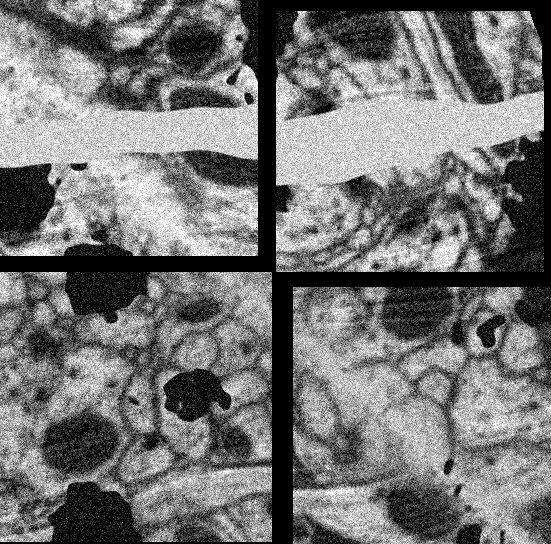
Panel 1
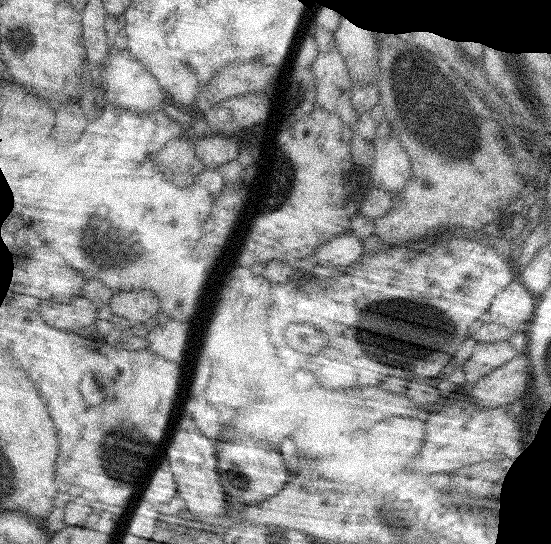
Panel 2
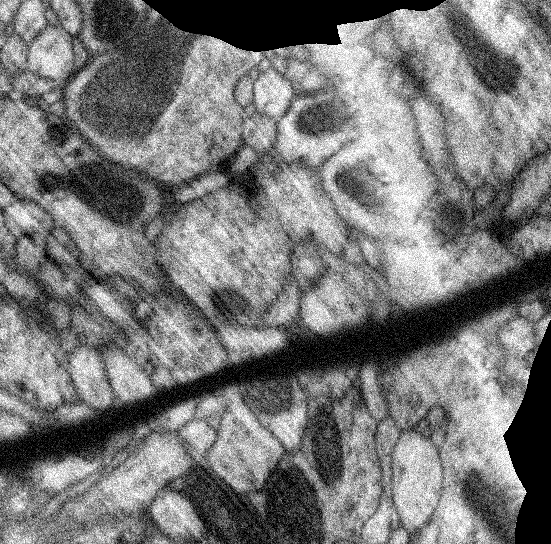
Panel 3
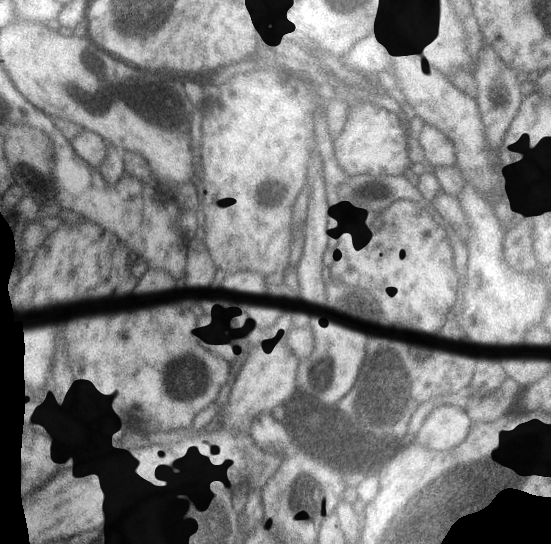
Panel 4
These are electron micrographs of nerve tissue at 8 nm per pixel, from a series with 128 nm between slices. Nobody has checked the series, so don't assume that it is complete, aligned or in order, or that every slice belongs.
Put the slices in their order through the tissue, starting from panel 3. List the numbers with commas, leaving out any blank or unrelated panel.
3, 4, 1, 2

